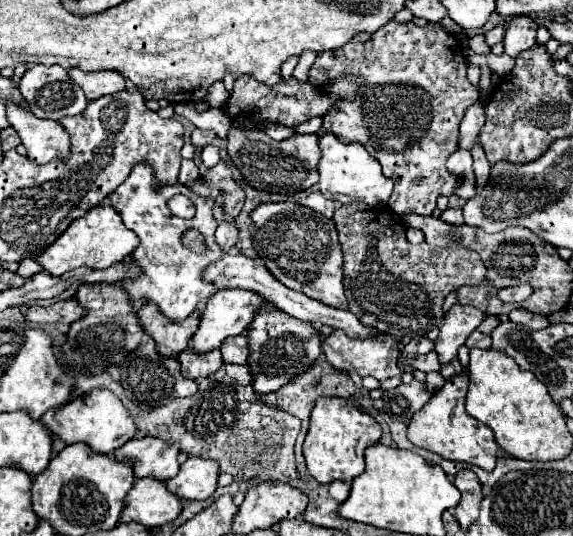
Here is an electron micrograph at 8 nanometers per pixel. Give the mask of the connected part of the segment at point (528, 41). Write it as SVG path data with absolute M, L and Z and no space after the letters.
M518 16L508 22L504 36L504 52L516 58L526 48L536 46L536 28L538 24L530 16Z

